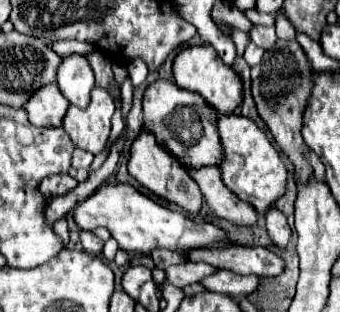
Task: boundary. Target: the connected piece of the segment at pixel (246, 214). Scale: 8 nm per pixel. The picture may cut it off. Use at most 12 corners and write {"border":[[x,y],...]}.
{"border":[[217,166],[189,170],[209,210],[237,226],[257,212],[221,180]]}

